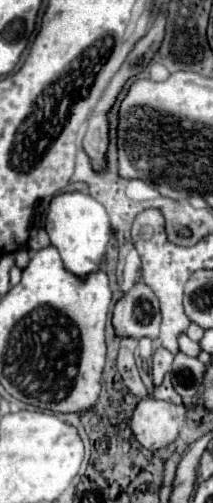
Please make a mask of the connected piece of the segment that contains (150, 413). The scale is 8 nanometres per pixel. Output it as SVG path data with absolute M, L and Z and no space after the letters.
M143 398L131 418L131 430L137 442L147 450L159 450L175 442L185 418L185 408L173 402Z

